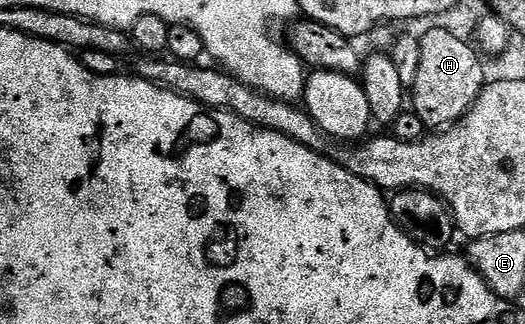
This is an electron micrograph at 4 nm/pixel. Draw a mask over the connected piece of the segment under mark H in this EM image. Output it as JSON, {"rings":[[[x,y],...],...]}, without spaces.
{"rings":[[[434,27],[426,36],[421,36],[420,67],[412,88],[412,110],[427,129],[445,129],[463,119],[486,86],[488,76],[478,60],[479,52],[471,47],[460,36],[442,27]]]}

